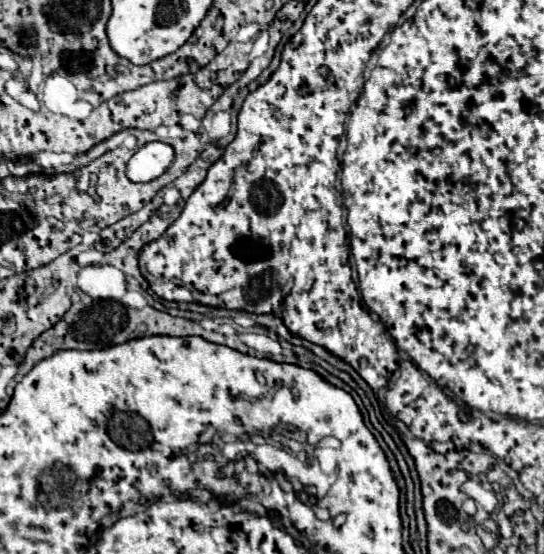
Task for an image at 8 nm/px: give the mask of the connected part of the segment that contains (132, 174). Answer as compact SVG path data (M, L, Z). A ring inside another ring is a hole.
M148 142L130 158L126 176L134 182L150 182L162 176L162 172L166 172L172 160L174 160L174 150L170 144Z

